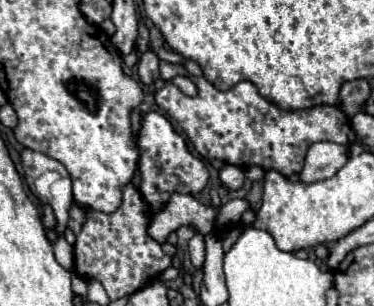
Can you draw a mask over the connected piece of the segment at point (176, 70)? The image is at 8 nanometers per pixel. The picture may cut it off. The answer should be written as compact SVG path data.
M161 60L159 68L161 68L161 78L173 78L173 76L187 76L189 78L189 72L181 64L171 64L171 62Z

